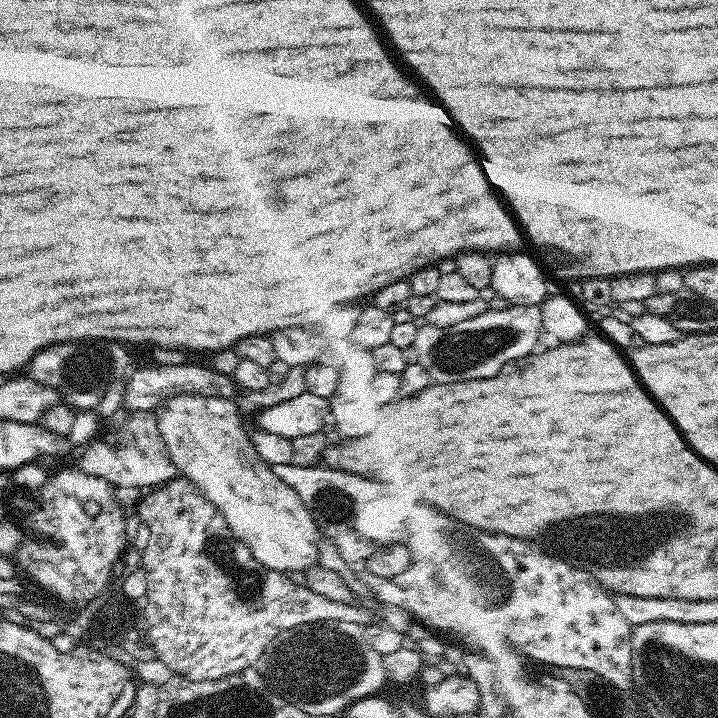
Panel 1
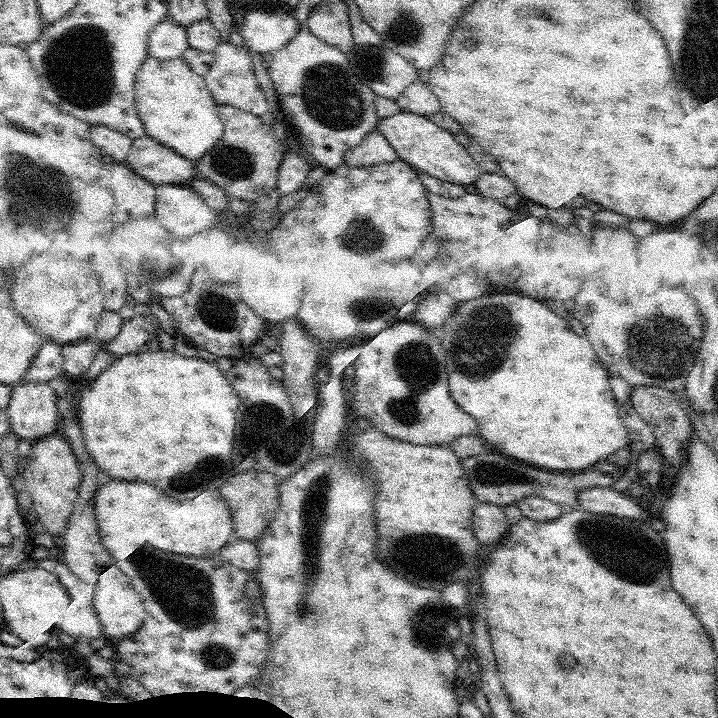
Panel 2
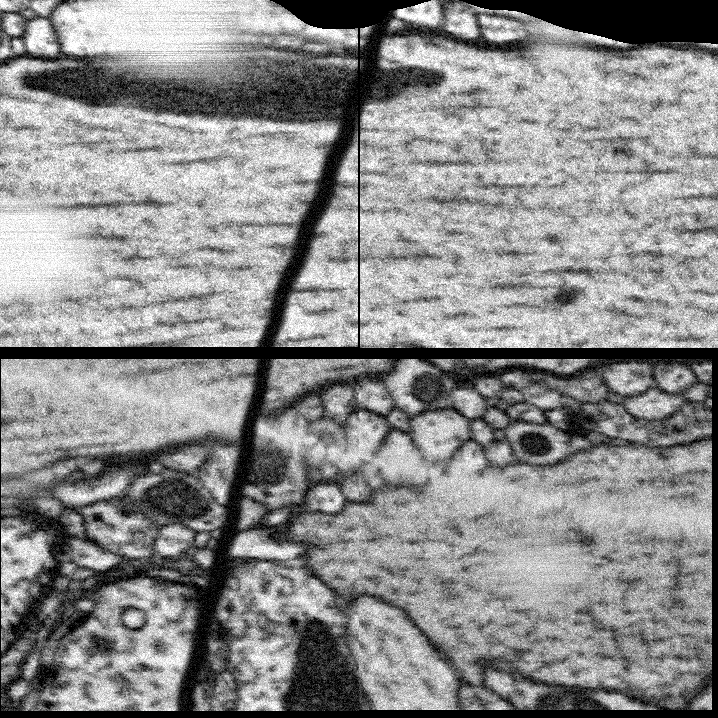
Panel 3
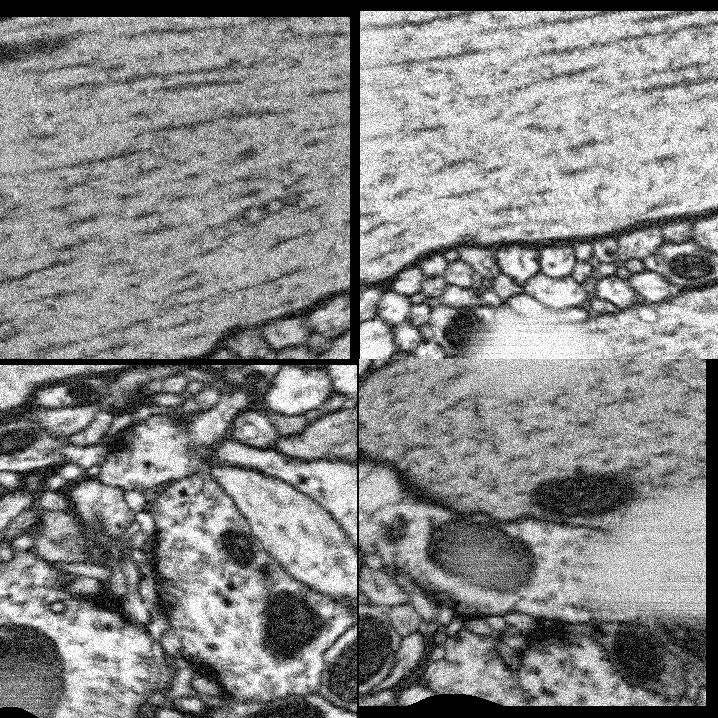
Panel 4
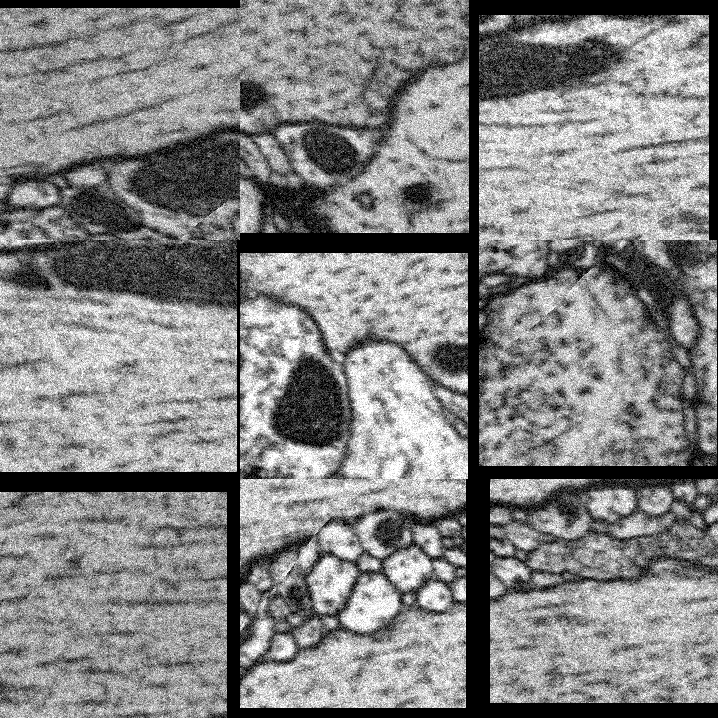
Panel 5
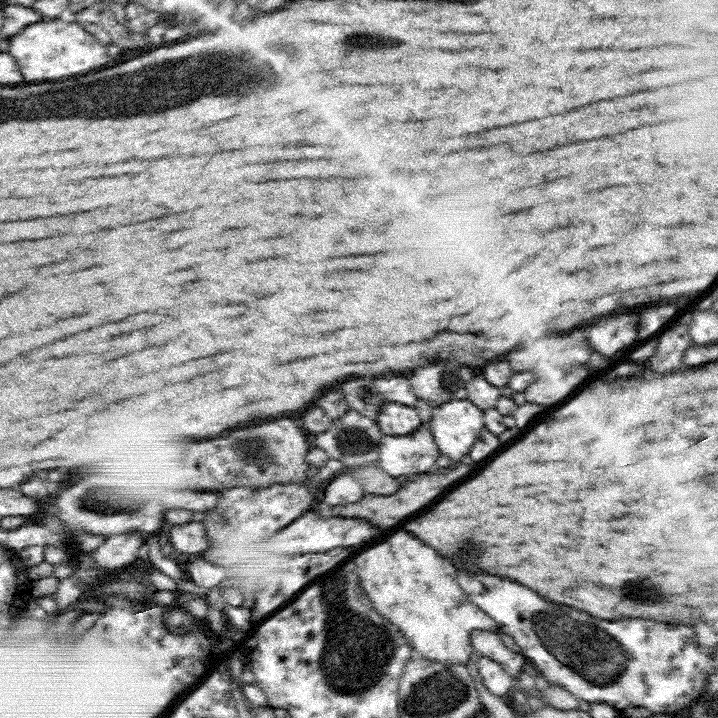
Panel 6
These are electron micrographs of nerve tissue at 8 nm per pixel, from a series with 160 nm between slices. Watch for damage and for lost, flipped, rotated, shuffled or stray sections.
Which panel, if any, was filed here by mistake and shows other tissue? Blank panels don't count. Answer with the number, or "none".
2

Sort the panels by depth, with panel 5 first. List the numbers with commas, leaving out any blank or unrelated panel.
5, 3, 6, 4, 1

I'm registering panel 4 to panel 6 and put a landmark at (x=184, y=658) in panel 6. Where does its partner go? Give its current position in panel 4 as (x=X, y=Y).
(x=80, y=581)

